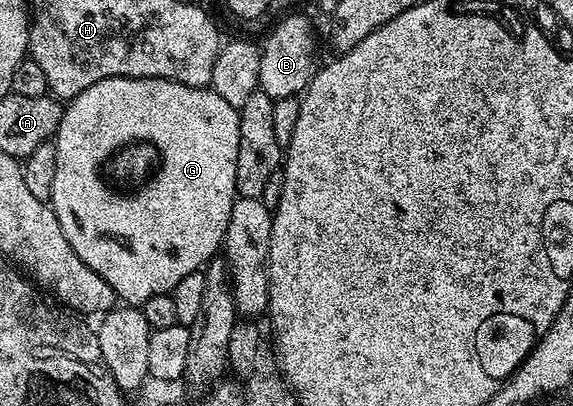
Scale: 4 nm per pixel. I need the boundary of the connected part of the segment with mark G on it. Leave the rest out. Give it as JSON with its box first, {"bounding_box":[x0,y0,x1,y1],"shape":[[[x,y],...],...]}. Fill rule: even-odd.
{"bounding_box":[50,77,240,307],"shape":[[[111,77],[110,79],[102,79],[98,83],[94,83],[94,87],[86,87],[86,91],[82,91],[79,95],[71,98],[64,105],[64,114],[60,120],[60,126],[54,138],[56,146],[56,171],[54,173],[54,187],[52,188],[52,199],[50,202],[51,209],[56,213],[58,223],[66,239],[69,240],[70,247],[77,252],[78,258],[86,263],[97,272],[98,275],[113,288],[117,298],[121,302],[127,303],[132,307],[143,307],[146,299],[150,299],[154,295],[162,295],[163,293],[171,293],[172,288],[178,283],[178,279],[186,279],[186,275],[197,272],[201,267],[207,266],[213,257],[221,252],[224,244],[224,236],[226,235],[226,227],[230,223],[230,211],[233,203],[236,202],[238,196],[236,191],[236,160],[238,159],[238,139],[240,138],[240,115],[237,106],[226,103],[226,99],[222,99],[222,95],[218,95],[215,89],[205,87],[190,87],[183,85],[177,81],[168,81],[165,77]]]}

